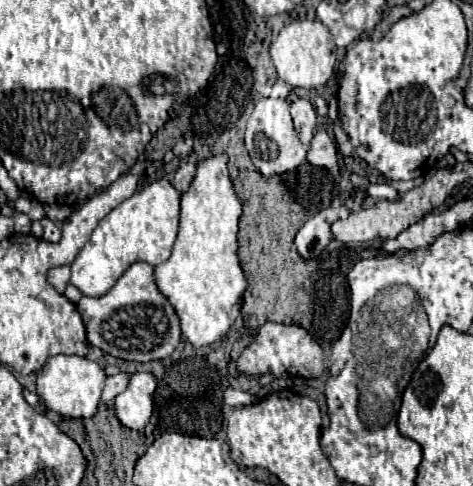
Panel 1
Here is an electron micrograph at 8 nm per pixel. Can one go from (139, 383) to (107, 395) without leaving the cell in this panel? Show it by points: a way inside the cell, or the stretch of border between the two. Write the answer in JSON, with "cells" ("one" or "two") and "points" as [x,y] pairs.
{"cells":"two","points":[[112,404],[112,402],[116,399],[116,396],[124,392],[124,390],[126,390],[130,378],[133,376],[133,374]]}

